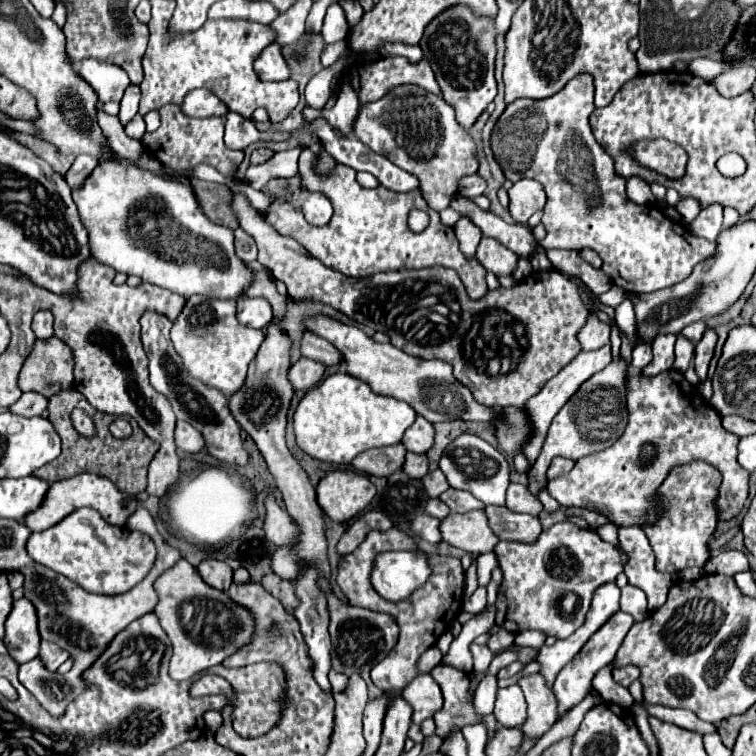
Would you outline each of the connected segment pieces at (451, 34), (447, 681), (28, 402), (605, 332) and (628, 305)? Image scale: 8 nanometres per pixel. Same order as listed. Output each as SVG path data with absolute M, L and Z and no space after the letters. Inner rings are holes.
M450 6L434 18L420 40L424 58L430 62L444 100L456 110L456 120L470 128L486 106L496 98L494 58L496 58L496 24L494 18L476 16L468 6Z
M436 666L430 670L432 678L440 684L444 694L444 706L438 710L432 718L436 724L438 736L448 736L448 730L452 728L464 728L476 722L484 722L488 730L488 738L494 736L498 720L494 714L480 718L474 710L474 694L470 692L470 674L456 670L454 666Z
M22 394L22 398L10 408L12 412L20 414L20 416L40 416L48 406L48 400L42 396L42 394Z
M590 314L586 326L578 334L578 340L584 350L598 350L610 342L610 326L600 322L596 314Z
M628 298L620 306L616 306L616 322L628 334L628 338L632 338L636 344L636 338L634 338L634 306Z

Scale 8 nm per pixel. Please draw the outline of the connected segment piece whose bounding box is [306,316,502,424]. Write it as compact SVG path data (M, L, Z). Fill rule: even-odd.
M326 316L312 318L306 324L314 334L330 340L344 354L344 364L346 364L348 374L368 382L370 388L380 396L390 396L390 398L408 402L410 406L414 406L414 410L420 416L424 416L432 424L450 422L458 418L466 422L486 422L488 424L502 416L502 412L496 412L494 408L478 404L470 388L460 384L454 378L452 366L444 360L424 360L424 358L410 356L392 344L374 342L368 334L364 334L356 326L344 326Z

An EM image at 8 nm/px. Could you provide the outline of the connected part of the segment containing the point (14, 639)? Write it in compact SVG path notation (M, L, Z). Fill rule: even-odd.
M20 598L14 602L14 608L6 620L4 646L18 664L30 662L38 656L40 634L36 622L36 608L28 598Z

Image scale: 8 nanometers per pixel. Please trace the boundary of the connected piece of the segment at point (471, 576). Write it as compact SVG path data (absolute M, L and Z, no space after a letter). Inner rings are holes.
M472 554L472 564L465 572L465 587L463 599L469 599L474 591L478 588L476 576L476 560L479 554Z

